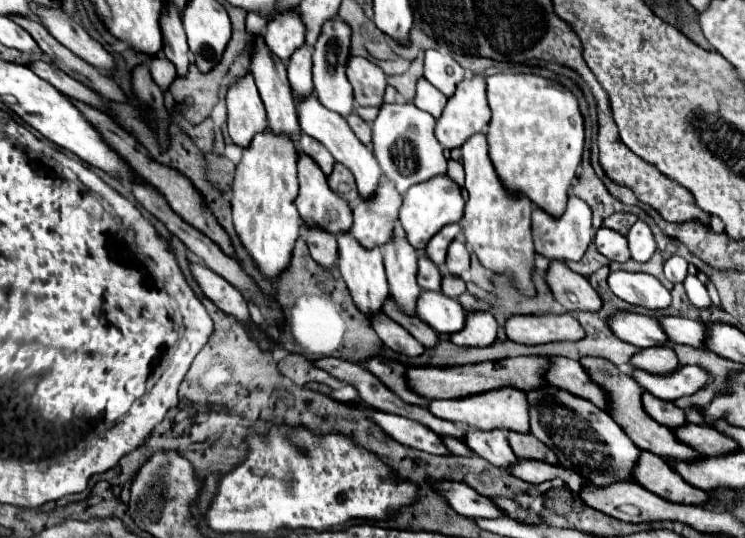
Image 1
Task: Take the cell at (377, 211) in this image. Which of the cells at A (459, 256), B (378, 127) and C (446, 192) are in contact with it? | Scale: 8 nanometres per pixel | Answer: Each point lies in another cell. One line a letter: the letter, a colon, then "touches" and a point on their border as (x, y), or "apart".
A: apart
B: touches (393, 184)
C: touches (398, 210)

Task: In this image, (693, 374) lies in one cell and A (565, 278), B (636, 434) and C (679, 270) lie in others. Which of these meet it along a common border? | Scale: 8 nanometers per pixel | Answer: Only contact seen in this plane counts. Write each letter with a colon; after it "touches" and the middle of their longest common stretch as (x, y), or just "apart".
A: apart
B: touches (639, 385)
C: apart

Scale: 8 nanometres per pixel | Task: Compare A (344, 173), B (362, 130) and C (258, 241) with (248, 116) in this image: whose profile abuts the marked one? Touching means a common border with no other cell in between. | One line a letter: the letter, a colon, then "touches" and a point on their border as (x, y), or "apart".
A: apart
B: apart
C: touches (253, 139)

